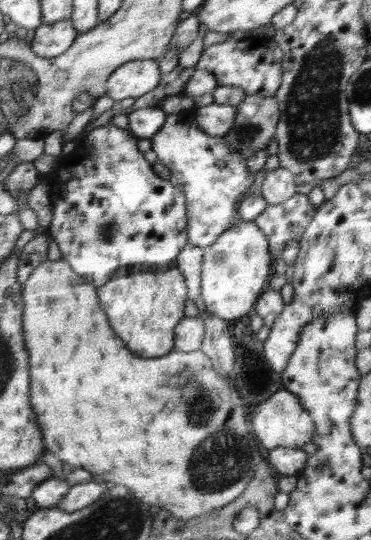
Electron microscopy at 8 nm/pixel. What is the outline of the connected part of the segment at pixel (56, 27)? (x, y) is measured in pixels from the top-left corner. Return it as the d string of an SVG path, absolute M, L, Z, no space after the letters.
M64 19L54 24L40 25L34 32L30 42L32 51L36 56L58 57L70 48L78 32L71 19Z

